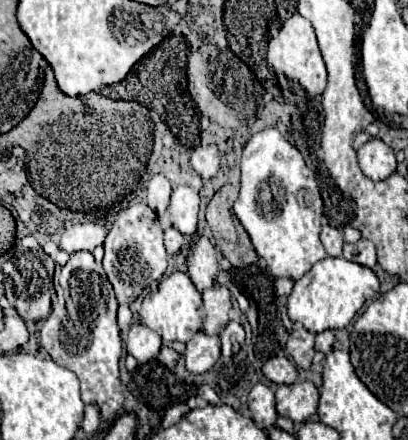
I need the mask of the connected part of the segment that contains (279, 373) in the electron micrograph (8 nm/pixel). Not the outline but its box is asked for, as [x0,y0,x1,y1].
[263,350,297,385]

